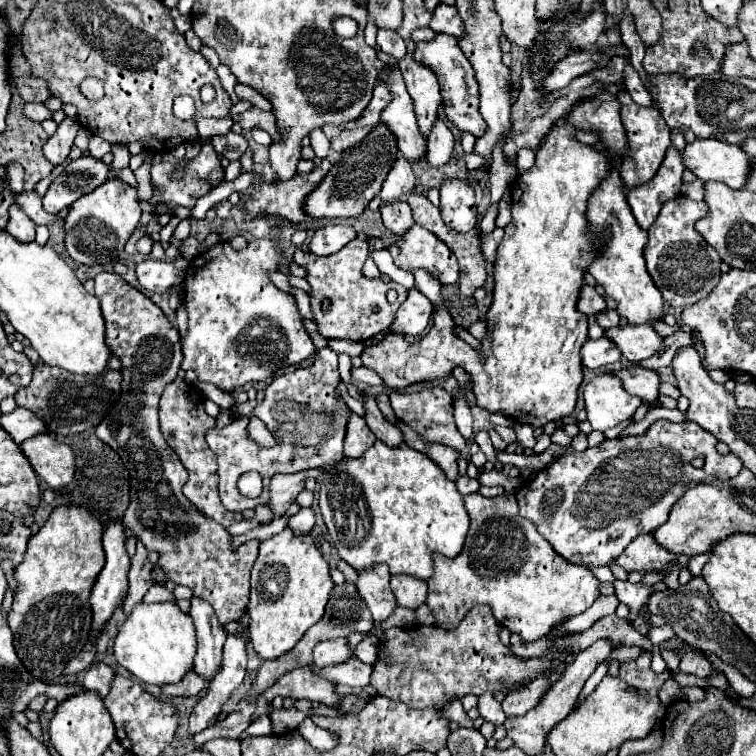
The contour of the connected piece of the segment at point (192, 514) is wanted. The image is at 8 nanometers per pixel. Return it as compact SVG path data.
M101 271L95 275L95 297L101 301L101 311L107 325L107 345L113 351L113 355L121 357L123 361L123 385L121 385L121 397L115 403L115 407L109 411L109 415L95 427L97 437L107 443L113 451L119 453L125 467L129 469L131 479L131 503L123 515L123 527L127 527L149 551L159 553L159 567L169 575L169 579L175 585L185 585L193 591L193 597L203 599L211 603L211 607L217 613L219 625L227 625L231 621L239 621L249 603L249 573L253 569L253 563L259 555L259 541L251 539L245 541L241 547L233 549L231 541L233 537L225 527L221 527L215 521L205 519L191 503L187 503L185 495L181 493L181 487L187 481L187 471L181 465L179 457L169 449L167 441L161 435L159 429L159 399L167 383L177 377L177 371L181 367L181 341L177 329L169 323L165 313L141 291L131 287L127 281L123 281L117 273Z

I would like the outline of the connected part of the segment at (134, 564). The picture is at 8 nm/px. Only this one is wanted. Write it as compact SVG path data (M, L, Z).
M137 543L137 555L131 559L131 569L129 569L129 591L127 597L123 599L123 613L131 615L133 607L141 603L143 595L151 587L151 569L153 565L147 561L147 549Z

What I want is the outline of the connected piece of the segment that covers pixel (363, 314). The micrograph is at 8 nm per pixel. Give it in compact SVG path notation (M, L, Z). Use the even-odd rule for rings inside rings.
M353 239L341 251L327 255L327 257L311 255L309 251L303 251L303 249L295 251L295 255L293 255L295 261L307 269L305 279L311 285L311 311L313 311L321 337L367 341L391 325L397 307L407 299L405 287L401 287L393 281L383 283L381 279L369 279L363 275L363 263L367 259L367 253L369 253L367 241L363 241L363 239ZM389 289L395 289L399 293L395 303L387 301ZM323 297L331 299L331 311L327 311L327 313L321 311ZM373 307L379 307L379 311L373 311Z

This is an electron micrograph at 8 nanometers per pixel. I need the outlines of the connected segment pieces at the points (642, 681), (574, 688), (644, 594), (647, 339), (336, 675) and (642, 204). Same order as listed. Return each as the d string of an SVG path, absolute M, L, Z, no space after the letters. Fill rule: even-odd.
M641 655L639 659L635 661L627 661L627 663L621 663L621 673L619 673L621 679L625 679L625 683L637 687L637 689L645 689L645 691L657 691L669 677L671 673L665 671L661 675L653 673L651 669L651 655Z
M597 639L591 647L587 647L585 651L579 651L573 659L571 665L567 665L563 677L559 681L555 681L551 685L551 689L547 691L547 695L541 699L539 707L531 709L527 715L521 715L521 717L507 717L507 721L503 723L505 729L507 729L507 735L513 739L515 747L523 749L527 755L539 755L545 747L545 735L561 721L567 717L567 713L575 707L577 703L577 697L585 685L585 681L589 679L589 675L595 671L595 667L605 661L609 655L611 655L613 647L611 643L607 643L607 639Z
M615 581L613 585L617 599L629 607L629 623L633 623L641 615L641 609L645 607L649 595L653 593L653 585L629 581Z
M625 325L625 327L613 327L605 333L623 353L627 361L643 361L653 357L663 349L663 337L653 331L651 325Z
M351 657L347 663L337 663L335 667L315 667L309 665L311 671L319 671L323 679L331 679L335 685L349 685L349 687L365 687L369 683L371 665L361 663L357 657Z
M671 145L667 149L667 155L657 175L643 187L635 187L627 191L627 203L641 229L647 231L651 223L657 219L663 203L679 195L679 189L683 183L681 179L683 171L685 167L683 167L683 161L679 159L679 149Z

